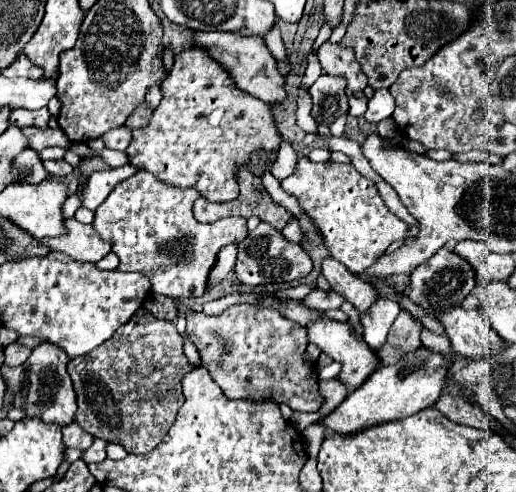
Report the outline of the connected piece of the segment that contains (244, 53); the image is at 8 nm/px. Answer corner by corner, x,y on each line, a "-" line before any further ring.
191,30
191,40
193,46
203,48
213,60
217,60
235,80
235,84
239,86
239,90
253,94
255,98
267,102
267,104
275,104
281,102
285,98
285,90
283,90
283,76
277,70
277,62
271,56
271,52
267,50
263,38
255,38
255,36
241,36
241,34
227,34
227,32
199,32
199,30

